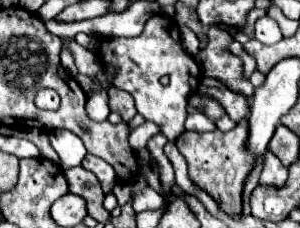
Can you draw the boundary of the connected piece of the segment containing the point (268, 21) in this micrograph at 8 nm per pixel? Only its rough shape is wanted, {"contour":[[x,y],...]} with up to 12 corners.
{"contour":[[263,16],[255,22],[255,38],[263,44],[279,42],[279,24]]}

